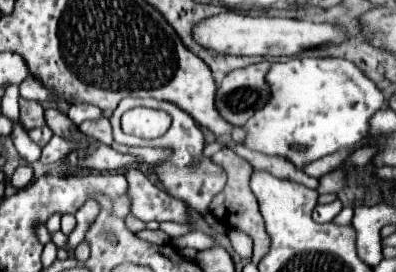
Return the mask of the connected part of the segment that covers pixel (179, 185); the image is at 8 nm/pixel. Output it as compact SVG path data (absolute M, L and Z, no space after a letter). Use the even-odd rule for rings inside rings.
M127 97L119 103L119 107L115 109L115 113L111 115L111 125L113 125L113 137L117 143L121 145L137 145L137 147L161 147L161 149L171 149L171 155L161 161L159 165L153 167L153 173L157 175L157 181L161 183L163 191L169 193L171 197L175 199L181 199L183 203L187 203L193 211L197 213L207 213L209 211L209 205L213 201L213 197L217 193L223 191L225 187L225 181L227 181L227 175L223 171L221 165L213 163L211 159L203 157L203 149L205 149L205 137L199 129L199 125L195 123L195 119L181 111L175 103L169 103L169 101L157 101L157 99L133 99L133 97ZM133 107L153 107L153 109L163 109L167 111L171 117L173 117L173 123L171 123L171 129L163 135L163 137L157 137L157 139L141 139L141 137L133 137L133 135L125 135L119 127L119 119L121 115L127 111L127 109L133 109Z

